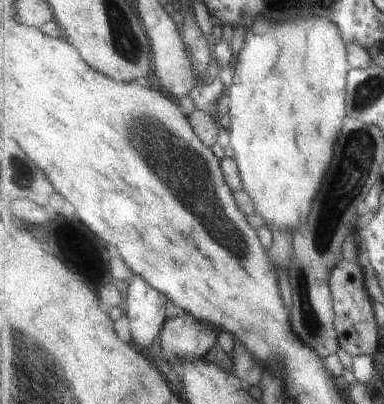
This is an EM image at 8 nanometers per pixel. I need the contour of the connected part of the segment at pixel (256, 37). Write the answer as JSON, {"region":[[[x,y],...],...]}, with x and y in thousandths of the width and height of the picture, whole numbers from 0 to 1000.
{"region":[[[682,45],[643,77],[635,116],[609,156],[609,203],[594,218],[596,361],[625,416],[630,463],[659,495],[667,527],[695,559],[766,579],[805,552],[906,287],[906,178],[917,168],[906,158],[904,109],[880,64],[849,45],[781,45],[729,64],[708,64]]]}

